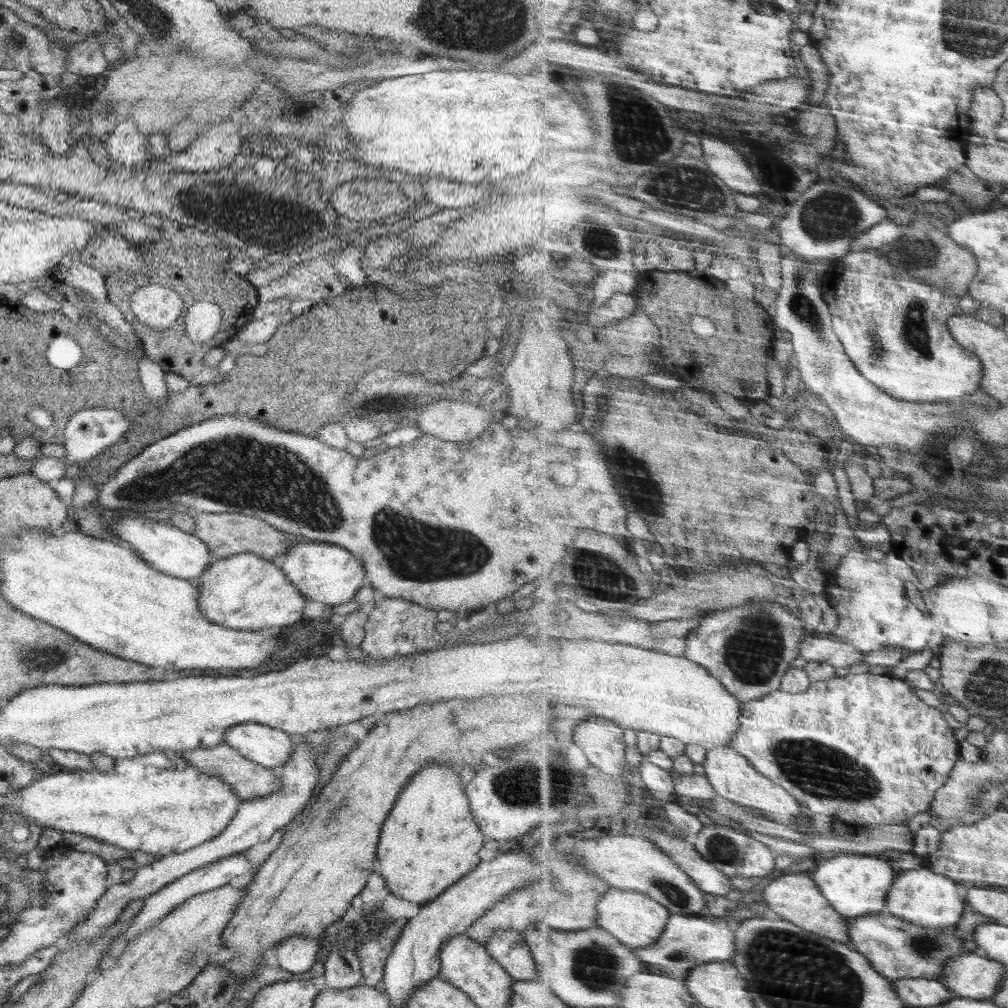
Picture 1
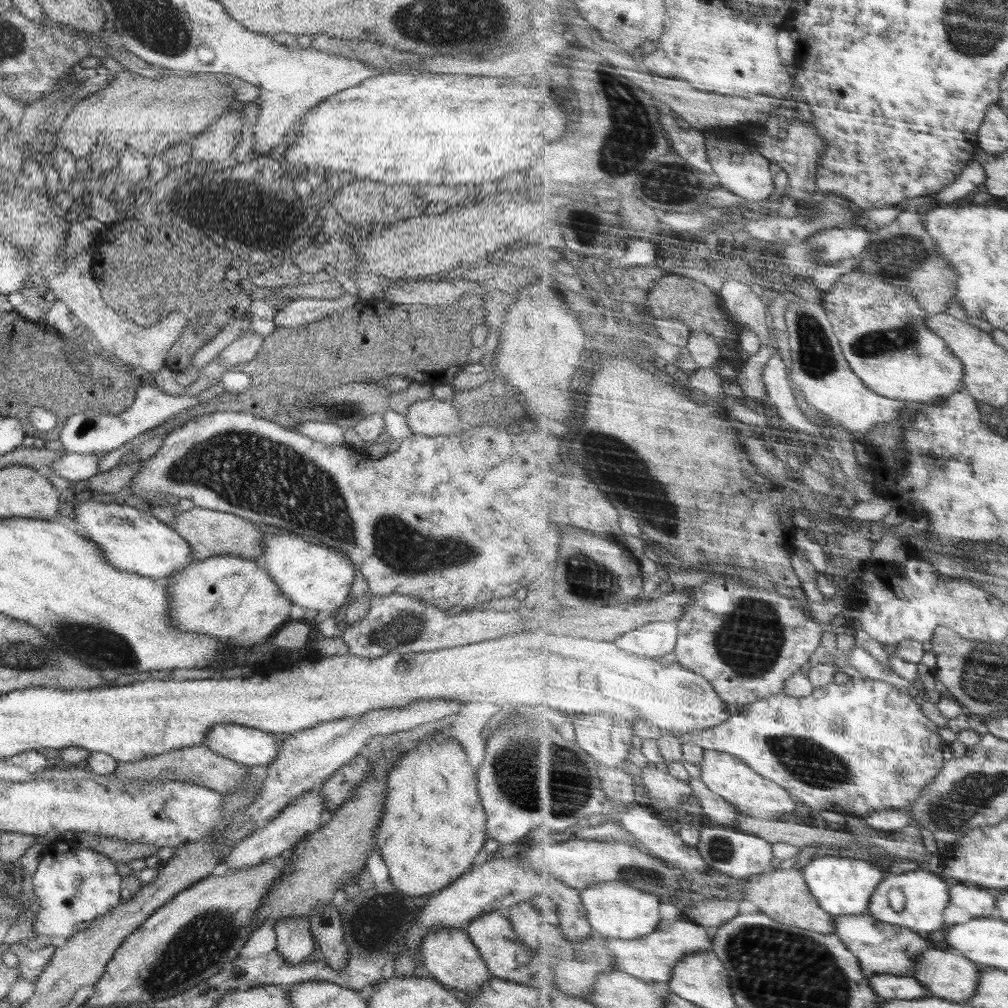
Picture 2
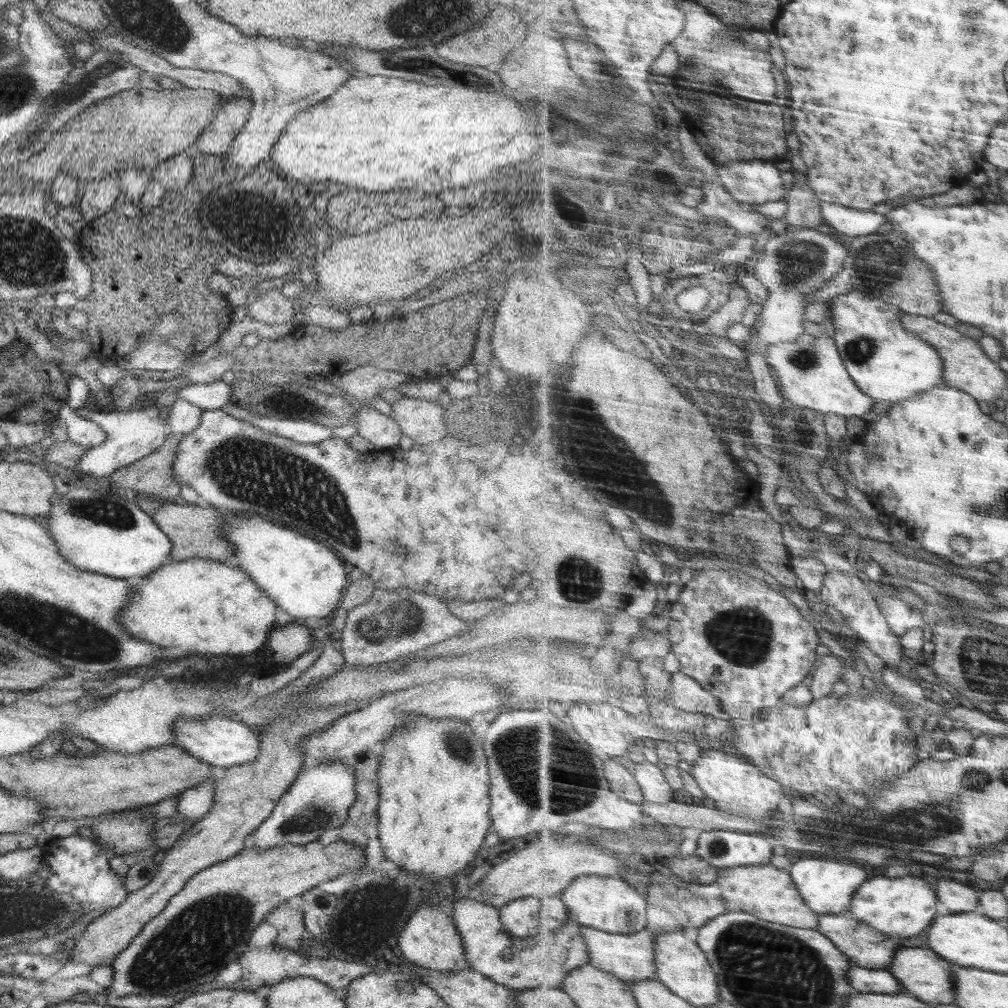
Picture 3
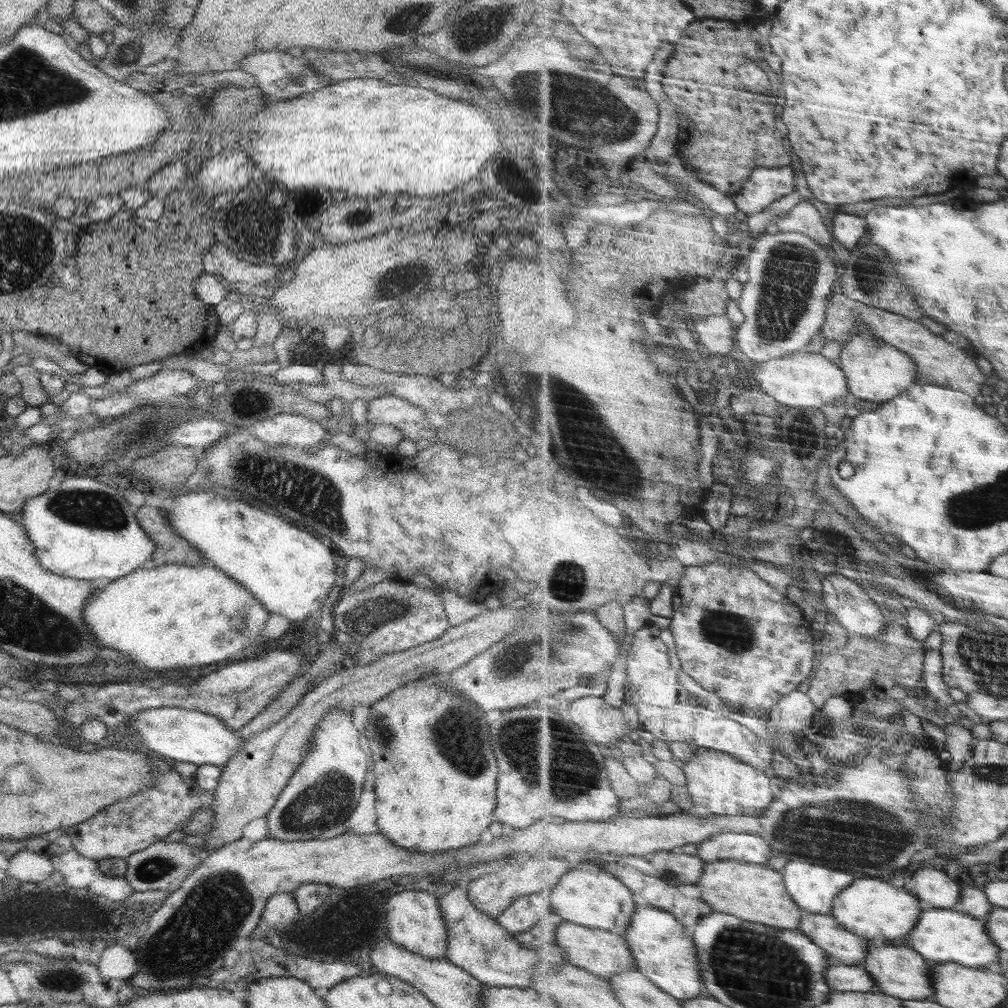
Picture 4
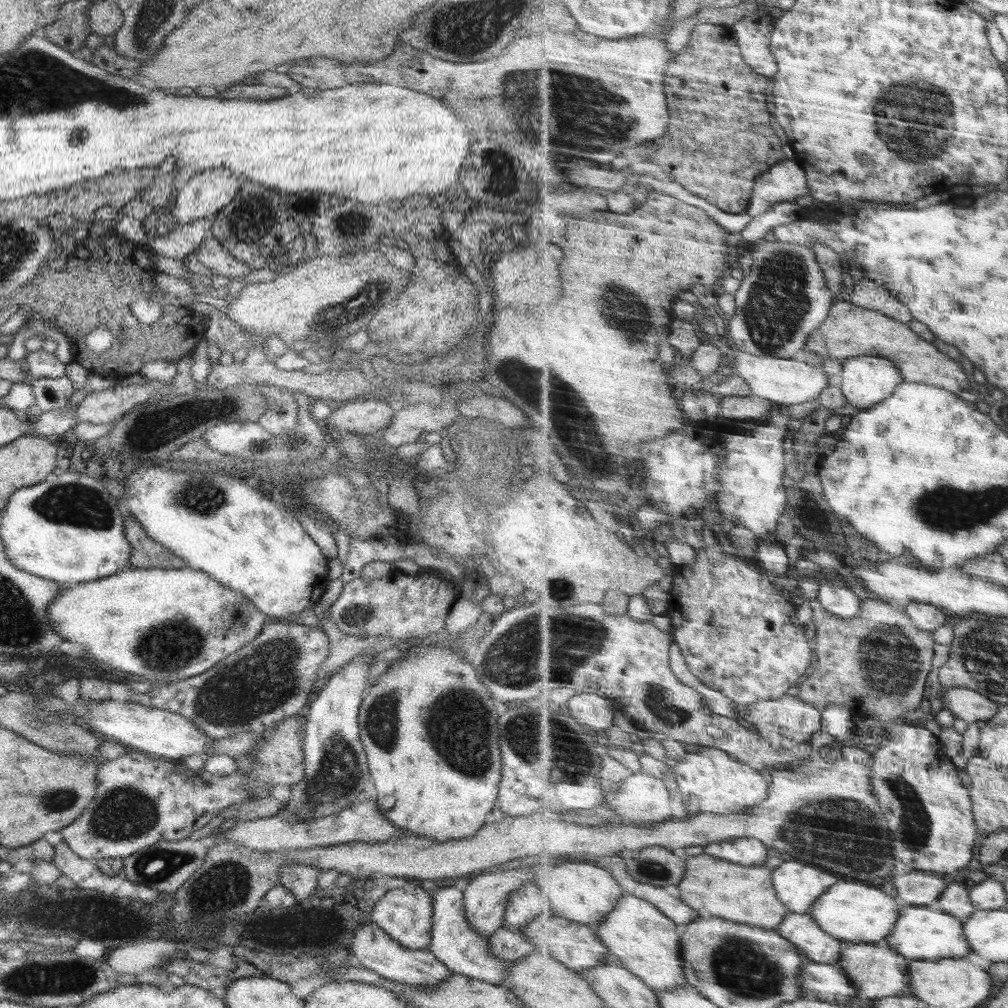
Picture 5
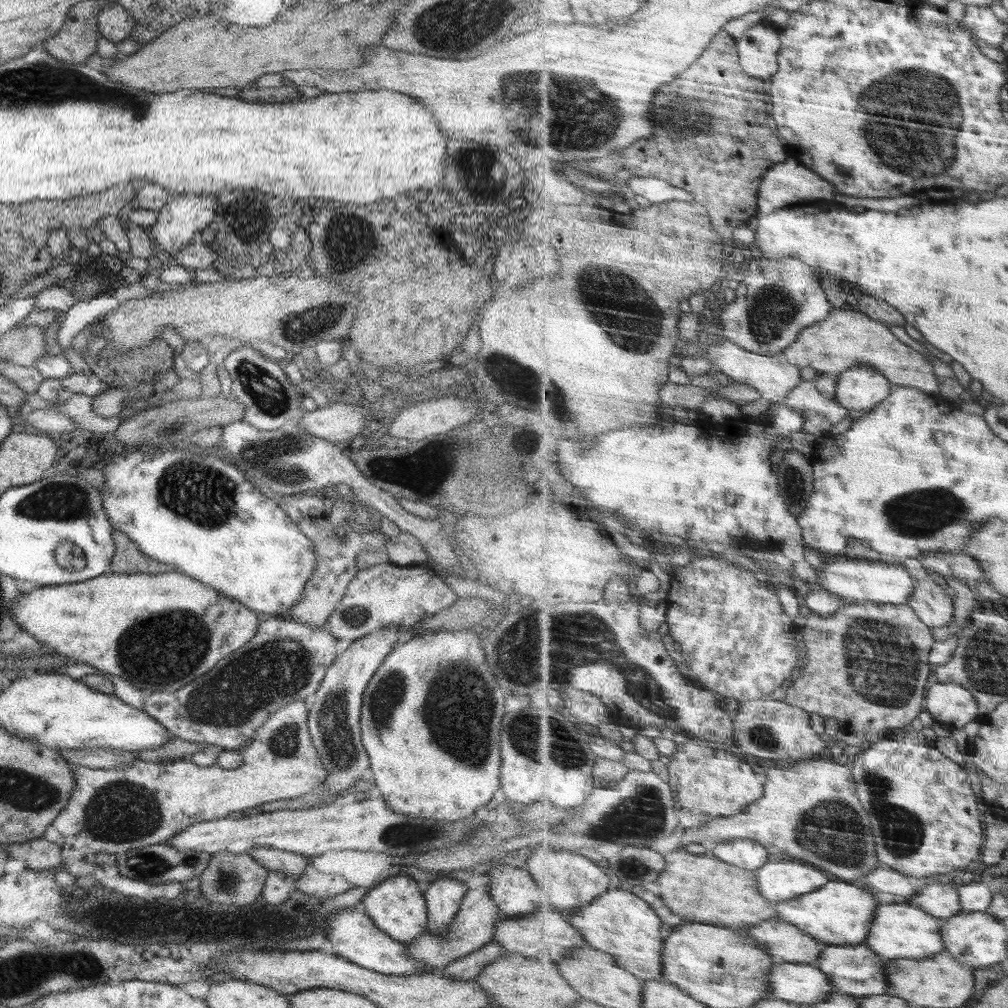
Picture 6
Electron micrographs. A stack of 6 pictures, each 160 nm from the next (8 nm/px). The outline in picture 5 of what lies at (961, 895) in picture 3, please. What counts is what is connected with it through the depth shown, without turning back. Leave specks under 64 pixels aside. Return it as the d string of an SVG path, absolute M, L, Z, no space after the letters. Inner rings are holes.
M912 870L906 876L898 876L894 878L895 886L897 887L898 897L902 902L908 905L916 906L931 906L933 902L936 902L941 894L946 892L948 886L951 885L951 881L948 878L944 878L943 874L916 871Z

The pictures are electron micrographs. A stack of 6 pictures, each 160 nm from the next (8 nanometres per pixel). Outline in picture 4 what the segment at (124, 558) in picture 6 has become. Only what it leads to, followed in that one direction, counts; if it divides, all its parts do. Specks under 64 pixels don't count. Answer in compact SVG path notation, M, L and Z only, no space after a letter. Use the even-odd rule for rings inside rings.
M141 506L136 510L138 524L155 542L155 551L150 565L186 564L195 566L205 564L203 556L187 540L179 538L167 519L164 507Z

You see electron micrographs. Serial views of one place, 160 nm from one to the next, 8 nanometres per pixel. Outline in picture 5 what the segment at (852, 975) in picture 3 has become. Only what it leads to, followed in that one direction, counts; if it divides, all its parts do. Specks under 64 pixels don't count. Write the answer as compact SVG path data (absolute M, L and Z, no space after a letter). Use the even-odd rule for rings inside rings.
M810 961L801 970L799 981L805 994L815 994L826 1002L846 1005L858 996L858 987L849 972L839 963Z

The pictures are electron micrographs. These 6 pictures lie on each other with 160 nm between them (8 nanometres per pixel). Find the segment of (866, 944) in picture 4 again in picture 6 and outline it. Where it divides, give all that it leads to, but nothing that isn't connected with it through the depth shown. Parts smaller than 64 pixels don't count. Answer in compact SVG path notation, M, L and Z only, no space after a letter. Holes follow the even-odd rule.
M774 918L745 929L762 948L768 949L775 964L816 963L827 944L799 926Z

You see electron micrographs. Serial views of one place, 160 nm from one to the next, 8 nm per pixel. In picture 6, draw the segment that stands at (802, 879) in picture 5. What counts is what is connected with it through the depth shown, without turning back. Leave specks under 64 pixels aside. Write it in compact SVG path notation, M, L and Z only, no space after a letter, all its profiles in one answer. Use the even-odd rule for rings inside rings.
M794 860L768 861L757 870L761 893L773 901L791 901L824 888L830 876L824 869L808 862Z

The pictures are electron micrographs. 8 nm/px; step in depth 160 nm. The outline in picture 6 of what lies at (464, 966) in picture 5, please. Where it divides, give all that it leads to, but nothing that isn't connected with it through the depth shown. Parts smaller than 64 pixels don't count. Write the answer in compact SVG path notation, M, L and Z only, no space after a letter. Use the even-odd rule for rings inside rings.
M438 878L423 893L427 906L427 930L433 935L445 935L467 891L462 880Z

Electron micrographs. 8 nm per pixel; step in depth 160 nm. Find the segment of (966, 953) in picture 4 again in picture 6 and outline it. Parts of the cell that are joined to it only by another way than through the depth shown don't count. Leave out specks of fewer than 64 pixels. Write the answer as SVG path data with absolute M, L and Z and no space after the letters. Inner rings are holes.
M910 901L880 904L872 930L863 943L890 960L928 958L945 951L945 937L942 934L942 929L948 919L938 918Z

